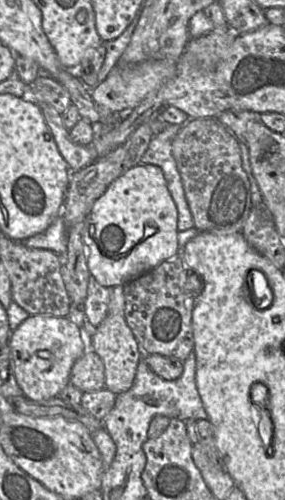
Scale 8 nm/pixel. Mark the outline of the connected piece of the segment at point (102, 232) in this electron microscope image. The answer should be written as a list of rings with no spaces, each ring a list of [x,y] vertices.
[[[139,163],[108,186],[85,221],[89,271],[106,287],[124,285],[162,262],[179,257],[178,233],[178,209],[163,170],[158,165]]]

